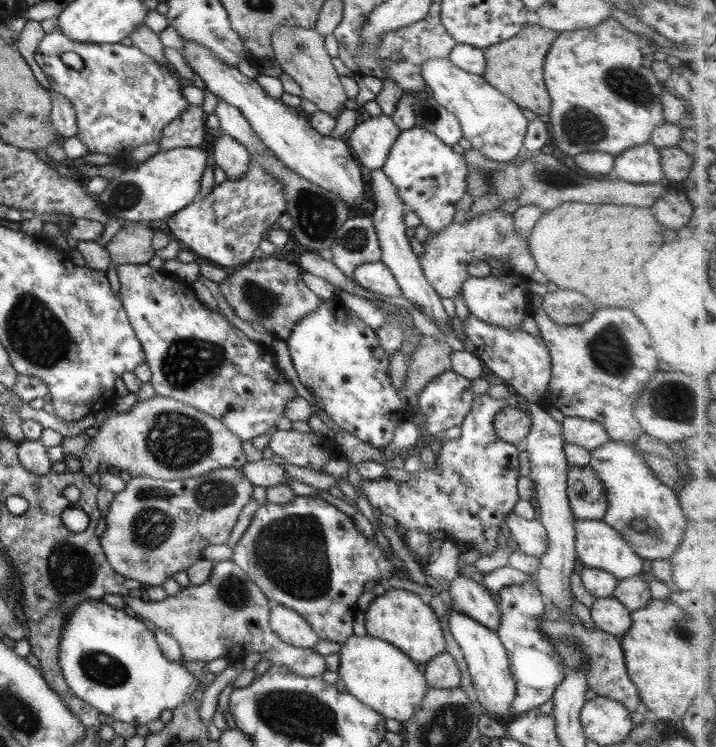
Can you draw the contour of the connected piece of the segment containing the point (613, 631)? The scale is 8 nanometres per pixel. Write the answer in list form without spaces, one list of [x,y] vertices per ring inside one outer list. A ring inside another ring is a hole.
[[[614,596],[596,599],[591,615],[595,628],[615,636],[620,642],[632,626],[631,611]]]

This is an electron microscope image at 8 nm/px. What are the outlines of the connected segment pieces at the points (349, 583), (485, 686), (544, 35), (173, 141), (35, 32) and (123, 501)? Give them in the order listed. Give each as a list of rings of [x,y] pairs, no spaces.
[[[295,496],[285,504],[260,505],[233,550],[231,560],[262,589],[267,599],[295,610],[322,640],[341,645],[354,634],[352,622],[359,610],[356,601],[366,582],[393,582],[395,574],[403,575],[386,558],[378,542],[356,529],[351,516],[317,496]]]
[[[449,610],[449,627],[468,664],[471,681],[478,701],[493,717],[510,716],[516,699],[516,683],[510,670],[510,661],[499,636],[473,618],[456,610]]]
[[[526,23],[512,38],[483,49],[486,60],[484,80],[511,98],[520,108],[531,110],[536,115],[548,114],[550,95],[544,82],[545,58],[558,38],[559,32]]]
[[[189,104],[188,108],[168,123],[159,140],[159,151],[180,147],[199,147],[204,142],[204,111],[202,107]]]
[[[27,18],[26,24],[19,34],[19,39],[16,42],[16,48],[20,51],[20,54],[25,58],[25,62],[29,65],[29,68],[33,71],[34,77],[37,82],[42,85],[46,90],[50,89],[48,78],[44,75],[44,72],[38,67],[36,61],[34,61],[34,53],[40,44],[42,38],[46,33],[40,25],[40,21],[34,21]]]
[[[224,468],[217,469],[202,475],[201,477],[188,478],[188,479],[173,479],[173,480],[160,480],[156,478],[132,478],[124,490],[118,492],[112,500],[108,514],[104,515],[103,518],[106,520],[105,532],[101,535],[101,548],[105,553],[106,559],[111,567],[122,577],[127,577],[138,582],[138,584],[150,586],[160,586],[163,582],[173,577],[176,573],[186,571],[188,567],[195,564],[197,561],[205,559],[204,548],[212,545],[223,545],[227,544],[230,540],[230,533],[232,528],[238,520],[240,511],[248,501],[252,499],[254,485],[246,479],[241,469],[236,468]]]

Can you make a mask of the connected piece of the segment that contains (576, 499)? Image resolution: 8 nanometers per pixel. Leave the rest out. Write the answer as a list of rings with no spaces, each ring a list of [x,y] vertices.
[[[571,466],[566,487],[574,518],[603,520],[608,508],[606,490],[592,466]]]

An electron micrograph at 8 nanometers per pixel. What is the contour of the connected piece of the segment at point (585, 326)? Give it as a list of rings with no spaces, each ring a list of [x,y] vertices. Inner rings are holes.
[[[542,308],[534,310],[533,318],[551,356],[551,379],[547,395],[541,403],[543,408],[556,408],[565,417],[586,418],[598,422],[604,426],[611,441],[624,444],[636,442],[644,434],[644,430],[634,419],[634,401],[638,398],[643,383],[658,370],[658,358],[654,348],[650,346],[652,338],[646,326],[626,308],[602,308],[591,319],[577,325],[558,324]]]

